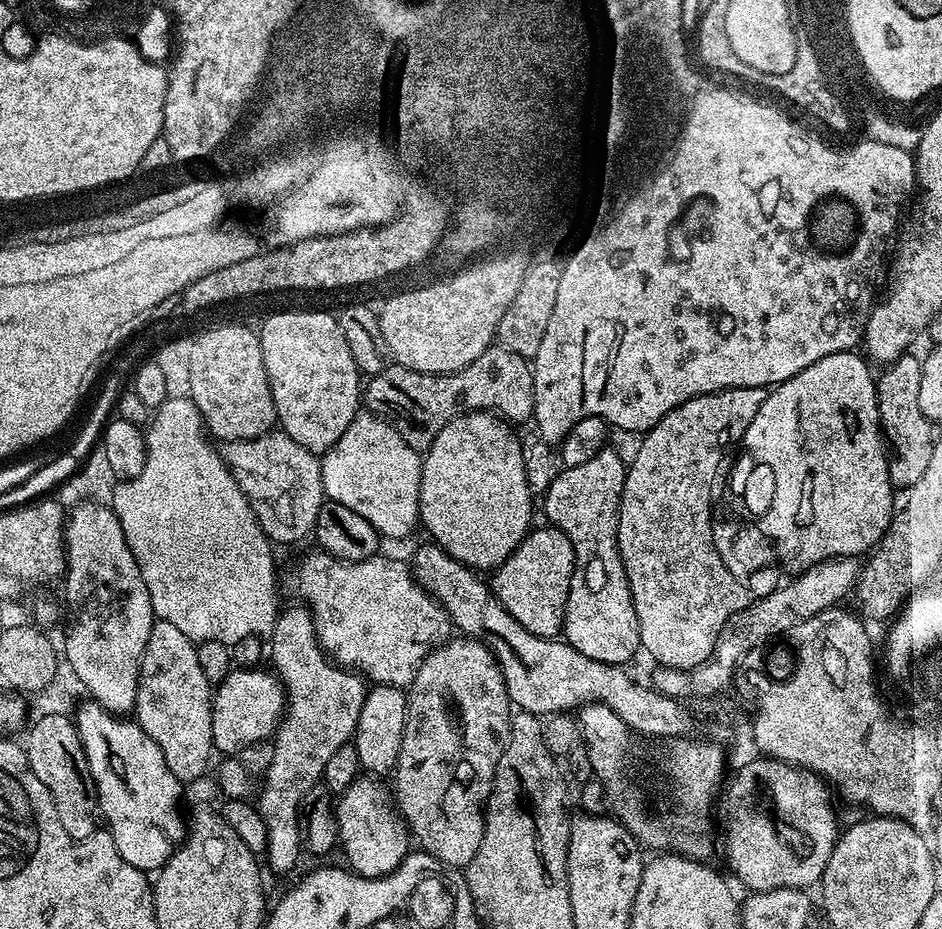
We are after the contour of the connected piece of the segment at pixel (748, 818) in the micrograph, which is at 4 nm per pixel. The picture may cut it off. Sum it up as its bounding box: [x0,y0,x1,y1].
[718,758,838,893]

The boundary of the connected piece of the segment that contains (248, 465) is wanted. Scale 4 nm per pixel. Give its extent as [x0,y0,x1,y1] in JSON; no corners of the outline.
[222,430,326,544]

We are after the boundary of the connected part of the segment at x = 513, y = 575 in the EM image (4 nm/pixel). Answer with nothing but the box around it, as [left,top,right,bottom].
[490,526,576,639]

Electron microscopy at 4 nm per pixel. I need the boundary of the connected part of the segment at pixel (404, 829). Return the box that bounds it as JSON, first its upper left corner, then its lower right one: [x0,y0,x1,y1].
[336,778,410,876]

